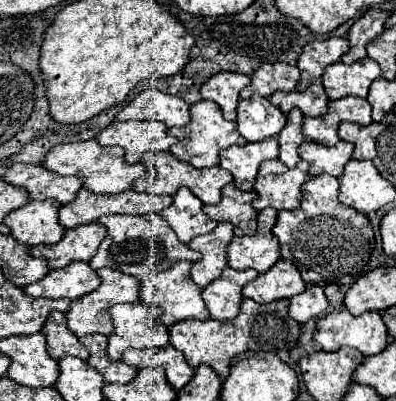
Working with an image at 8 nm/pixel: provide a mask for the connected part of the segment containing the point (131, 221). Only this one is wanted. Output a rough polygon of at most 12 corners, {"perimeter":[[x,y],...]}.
{"perimeter":[[161,214],[101,216],[89,262],[143,282],[199,260]]}

